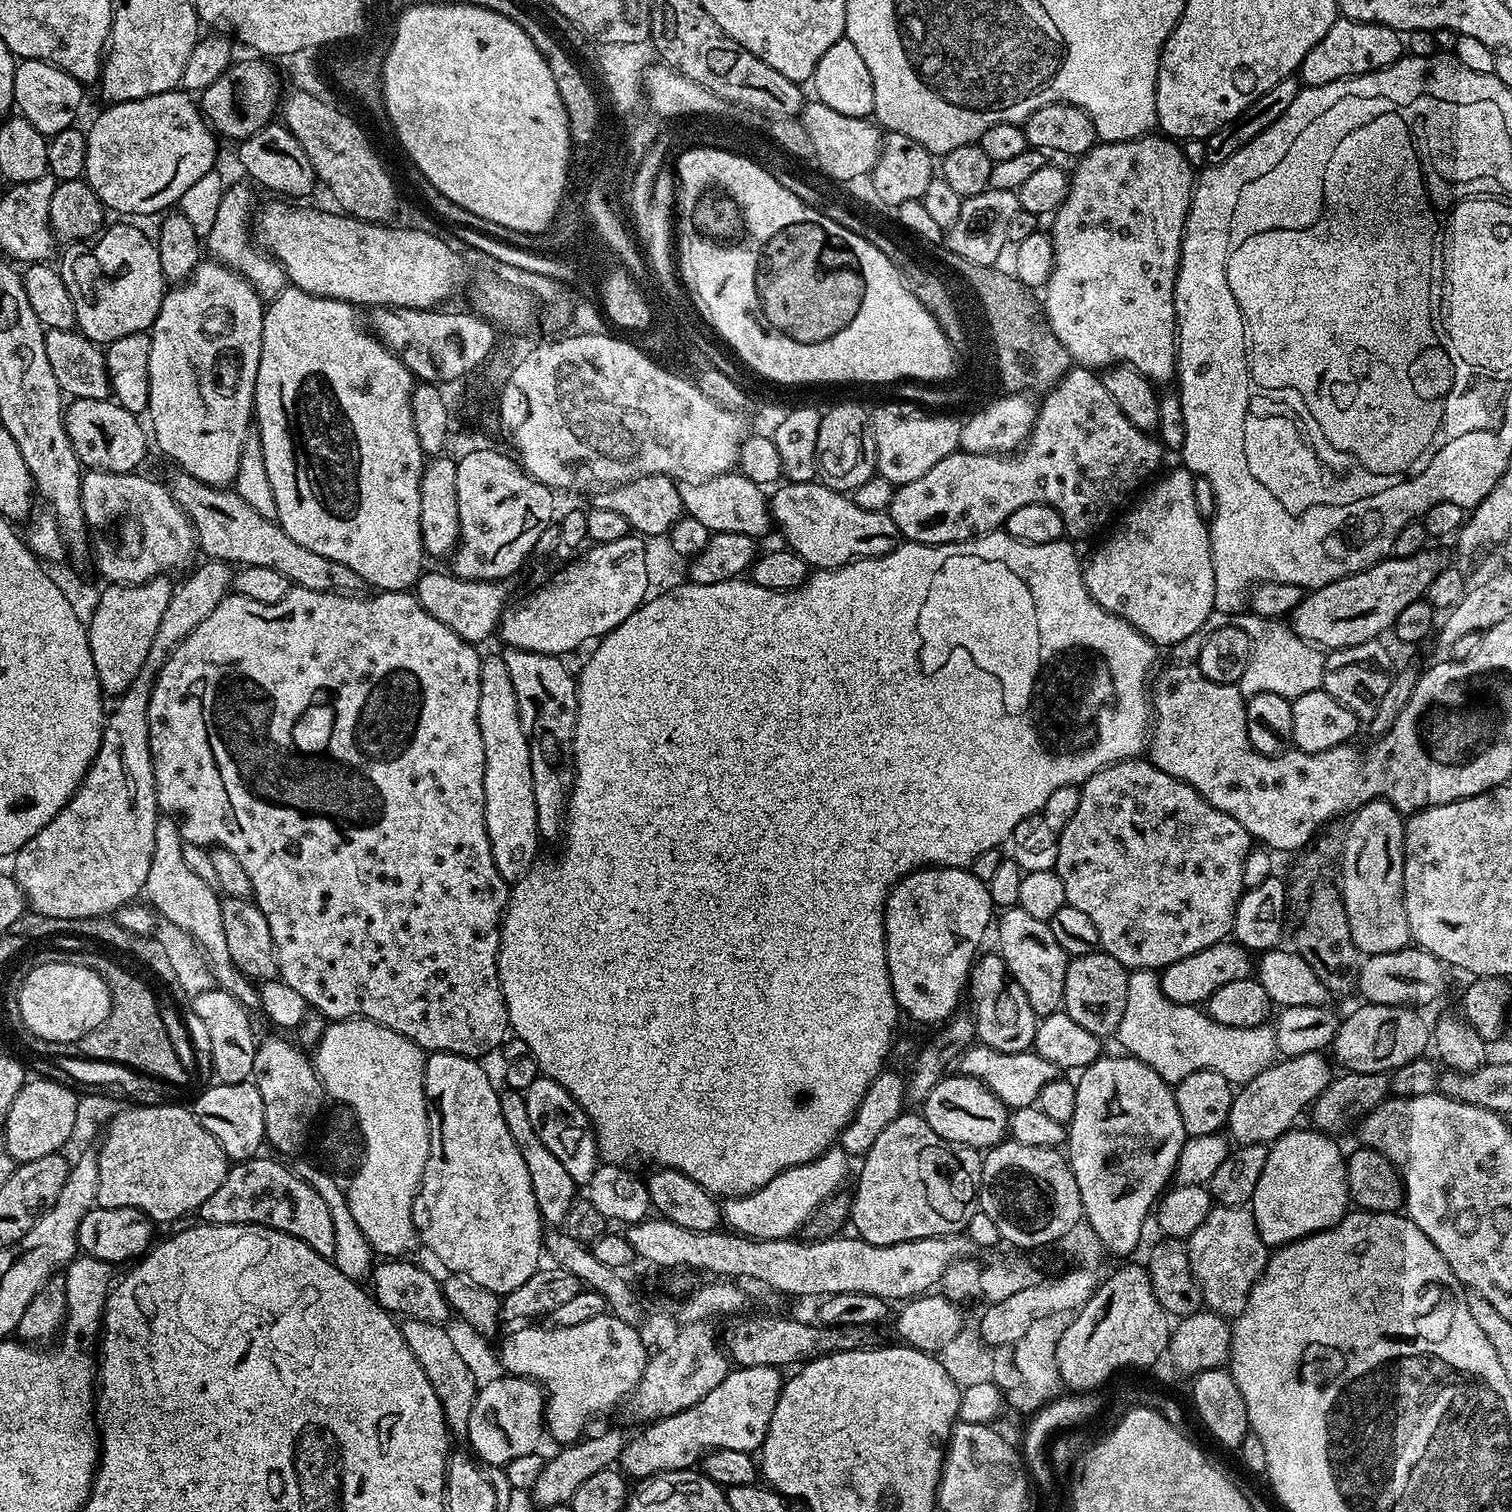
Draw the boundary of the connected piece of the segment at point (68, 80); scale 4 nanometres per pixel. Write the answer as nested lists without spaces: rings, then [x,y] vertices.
[[[20,60],[14,74],[14,94],[12,103],[15,111],[34,126],[46,138],[51,138],[73,127],[76,115],[84,104],[85,85],[79,84],[66,70],[41,60]]]

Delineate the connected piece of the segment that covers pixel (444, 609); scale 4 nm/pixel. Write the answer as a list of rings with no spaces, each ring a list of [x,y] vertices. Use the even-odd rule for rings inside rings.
[[[428,570],[421,573],[414,586],[414,594],[428,613],[450,626],[464,641],[480,644],[491,632],[493,635],[497,631],[500,617],[509,603],[508,586],[498,580],[466,580],[450,572],[444,574]]]

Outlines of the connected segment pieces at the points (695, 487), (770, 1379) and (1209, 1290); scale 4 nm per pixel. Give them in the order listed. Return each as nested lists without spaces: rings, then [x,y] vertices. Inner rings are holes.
[[[739,471],[723,472],[720,476],[707,478],[692,478],[684,483],[679,485],[684,512],[698,518],[698,522],[702,522],[702,526],[706,526],[709,533],[733,532],[760,538],[768,527],[773,527],[770,500],[765,489]]]
[[[736,1366],[728,1371],[726,1378],[706,1394],[694,1406],[682,1410],[673,1416],[664,1416],[661,1420],[654,1420],[643,1425],[644,1428],[636,1437],[632,1436],[627,1441],[620,1454],[618,1468],[625,1477],[636,1482],[643,1482],[650,1476],[656,1476],[659,1472],[682,1472],[693,1467],[692,1464],[701,1459],[704,1453],[713,1449],[742,1450],[755,1453],[759,1450],[766,1438],[766,1430],[770,1426],[770,1418],[774,1414],[774,1406],[780,1397],[782,1387],[782,1372],[779,1368],[770,1366]]]
[[[1213,1207],[1206,1222],[1187,1236],[1186,1247],[1190,1270],[1204,1296],[1203,1307],[1225,1318],[1242,1315],[1248,1295],[1264,1273],[1270,1255],[1269,1245],[1264,1244],[1258,1234],[1251,1207]]]

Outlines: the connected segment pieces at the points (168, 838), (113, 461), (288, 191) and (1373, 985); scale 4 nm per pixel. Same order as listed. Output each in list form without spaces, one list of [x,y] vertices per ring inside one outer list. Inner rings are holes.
[[[161,815],[154,828],[154,851],[150,862],[150,869],[145,884],[145,897],[148,896],[149,905],[165,920],[176,924],[182,928],[188,935],[193,938],[199,947],[204,963],[206,963],[207,972],[211,981],[224,992],[230,994],[234,998],[238,998],[239,1002],[249,1013],[257,1013],[261,1011],[261,998],[259,991],[253,986],[253,983],[246,976],[241,974],[237,967],[233,966],[233,960],[230,958],[230,952],[226,950],[226,934],[223,933],[221,897],[217,889],[209,882],[205,876],[202,877],[194,872],[187,858],[184,856],[186,845],[181,838],[180,827],[176,824],[171,816]]]
[[[111,398],[72,400],[63,409],[63,416],[66,434],[69,435],[74,454],[85,469],[135,473],[139,469],[136,467],[143,462],[144,455],[148,452],[148,444],[150,448],[145,425],[144,428],[140,425],[141,417],[135,412],[126,410]]]
[[[283,123],[267,124],[253,136],[239,141],[238,148],[240,148],[240,164],[253,185],[261,184],[262,187],[276,192],[272,194],[279,194],[284,198],[308,196],[312,192],[312,187],[317,187],[318,177],[310,158],[306,158],[306,150],[302,150],[292,131],[285,128]]]
[[[1409,946],[1390,954],[1367,957],[1360,965],[1358,992],[1370,1004],[1432,1004],[1448,988],[1448,976],[1444,972],[1447,972],[1446,966],[1437,956],[1422,948]]]

